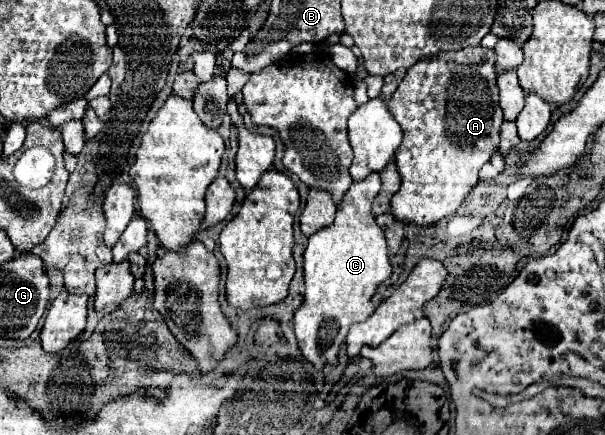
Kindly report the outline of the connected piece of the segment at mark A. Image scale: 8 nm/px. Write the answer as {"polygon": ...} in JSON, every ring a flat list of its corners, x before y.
{"polygon":[[468,46,436,56,436,60,416,62,398,90,388,98,390,114,402,126,404,140,396,150,396,166,402,178,400,190,394,194,390,208,396,220,416,226,432,226,448,214,454,214,470,190,480,182,478,170,498,150,498,134,502,126,502,108,498,104,496,86,496,52,484,46]]}

